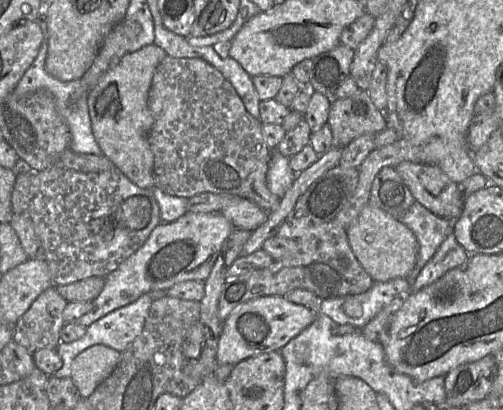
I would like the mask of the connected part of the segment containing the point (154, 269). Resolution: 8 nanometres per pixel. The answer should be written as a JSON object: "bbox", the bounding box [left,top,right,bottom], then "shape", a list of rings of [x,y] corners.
{"bbox":[76,212,234,327],"shape":[[[187,212],[173,222],[160,223],[135,253],[105,276],[104,288],[92,301],[91,310],[76,324],[88,327],[109,312],[151,291],[167,291],[174,284],[187,280],[205,281],[233,229],[234,226],[221,212]]]}

